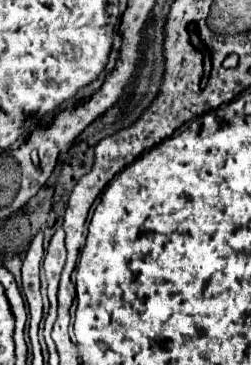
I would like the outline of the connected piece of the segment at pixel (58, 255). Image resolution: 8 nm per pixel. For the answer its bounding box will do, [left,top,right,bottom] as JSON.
[44,229,66,307]

